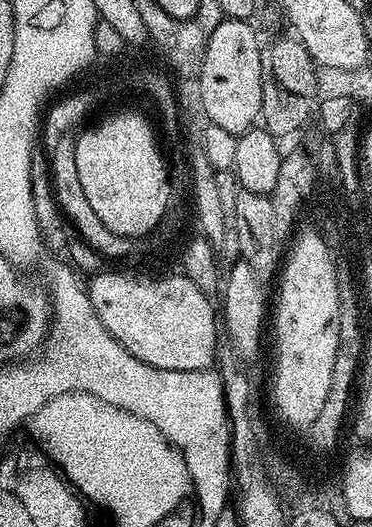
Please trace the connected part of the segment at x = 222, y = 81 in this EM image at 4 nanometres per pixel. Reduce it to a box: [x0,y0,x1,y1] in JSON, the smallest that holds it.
[198,18,262,135]

